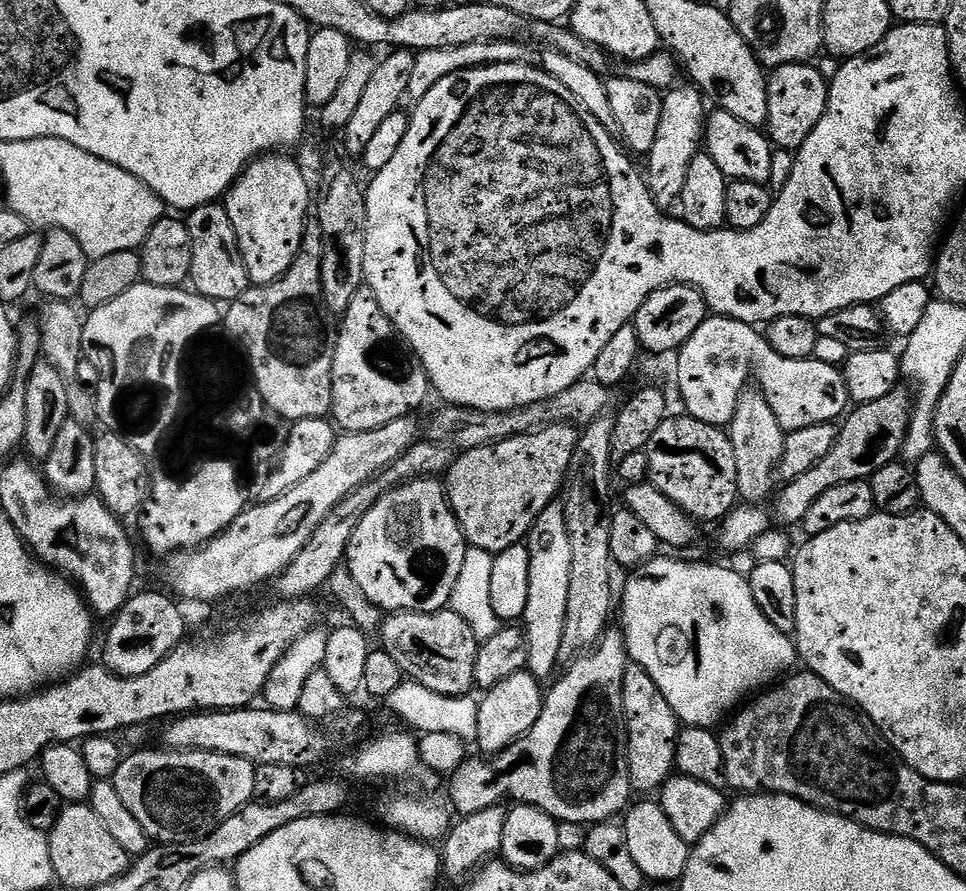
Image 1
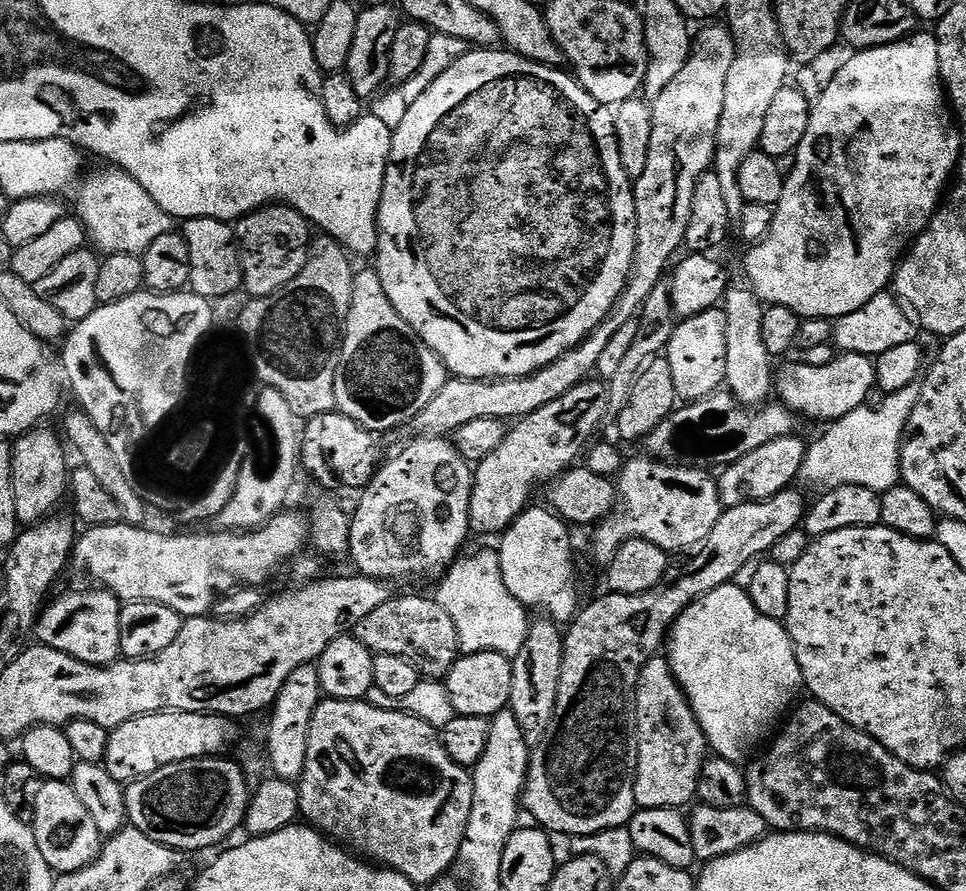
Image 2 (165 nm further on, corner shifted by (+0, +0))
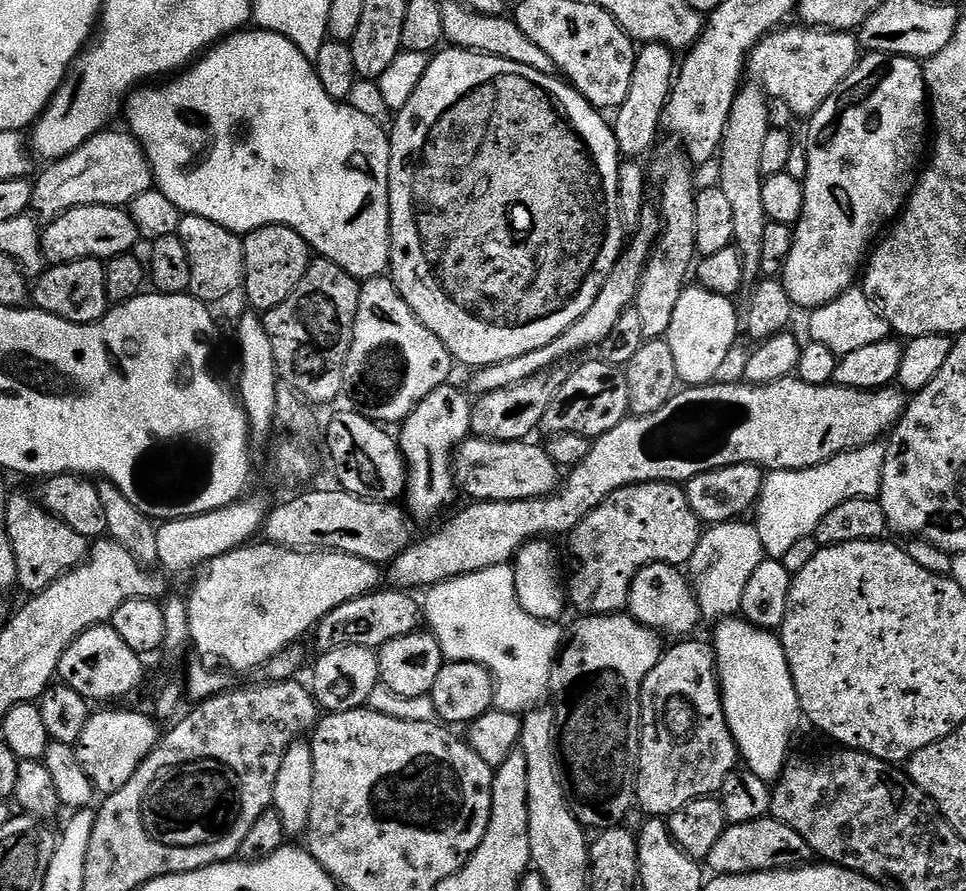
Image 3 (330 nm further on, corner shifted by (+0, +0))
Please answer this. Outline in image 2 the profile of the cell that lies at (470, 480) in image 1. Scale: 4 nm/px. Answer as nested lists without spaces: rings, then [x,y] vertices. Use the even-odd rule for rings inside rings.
[[[589,378],[583,384],[574,386],[570,394],[562,394],[562,398],[550,402],[550,406],[542,406],[542,410],[534,410],[534,414],[515,421],[502,446],[498,446],[490,458],[475,465],[470,498],[471,531],[485,532],[493,537],[504,533],[533,503],[532,491],[536,484],[551,484],[557,476],[573,467],[579,456],[581,459],[596,427],[607,416],[607,383]]]

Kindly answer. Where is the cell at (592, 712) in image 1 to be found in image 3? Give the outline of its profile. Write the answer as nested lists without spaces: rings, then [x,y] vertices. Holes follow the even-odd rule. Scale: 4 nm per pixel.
[[[617,614],[614,616],[586,616],[581,615],[580,620],[573,622],[562,636],[562,643],[556,657],[556,663],[552,665],[552,678],[550,681],[551,699],[556,699],[554,711],[556,714],[556,759],[562,769],[560,774],[560,785],[564,787],[564,793],[570,804],[571,812],[577,821],[587,829],[603,830],[613,828],[624,822],[626,814],[634,808],[634,797],[636,795],[636,765],[640,762],[640,691],[642,682],[654,666],[658,666],[661,656],[666,651],[661,633],[655,628],[645,628],[630,614]]]

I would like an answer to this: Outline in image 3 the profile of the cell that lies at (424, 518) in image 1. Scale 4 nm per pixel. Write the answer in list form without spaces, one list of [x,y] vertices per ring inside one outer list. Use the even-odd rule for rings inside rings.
[[[449,382],[438,386],[399,425],[398,447],[404,456],[404,463],[410,469],[410,479],[406,489],[406,511],[413,521],[432,520],[455,496],[458,496],[454,453],[460,444],[469,439],[472,427],[470,414],[472,400],[469,393],[455,388]]]

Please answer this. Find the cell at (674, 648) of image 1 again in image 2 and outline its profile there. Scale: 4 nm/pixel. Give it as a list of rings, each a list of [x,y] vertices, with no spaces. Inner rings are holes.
[[[735,582],[718,586],[718,590],[710,590],[710,594],[686,606],[666,637],[666,659],[698,718],[698,726],[702,726],[702,734],[706,734],[709,749],[724,760],[739,765],[743,765],[753,755],[751,752],[773,735],[789,709],[797,703],[796,695],[804,688],[796,645],[787,627],[779,620],[766,618],[766,614],[754,606],[747,591]]]

